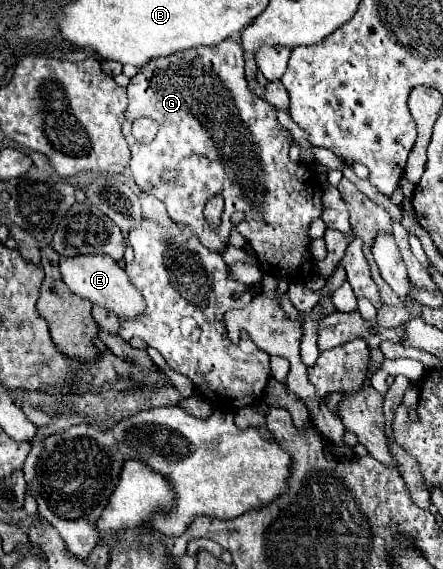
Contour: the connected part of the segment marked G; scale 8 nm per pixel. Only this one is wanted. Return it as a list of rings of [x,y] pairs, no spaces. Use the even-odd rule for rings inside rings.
[[[226,39],[214,47],[196,47],[156,61],[148,61],[126,87],[130,105],[126,109],[126,123],[122,133],[130,145],[130,171],[138,187],[158,197],[172,221],[188,225],[206,249],[222,253],[228,245],[228,217],[244,217],[236,229],[242,233],[258,255],[262,271],[286,279],[288,283],[304,283],[314,273],[314,259],[310,257],[306,241],[306,229],[314,219],[322,215],[322,185],[314,171],[306,165],[292,163],[288,157],[290,141],[286,129],[276,121],[276,109],[254,97],[244,77],[244,49],[238,41]],[[138,117],[152,117],[160,123],[156,139],[148,145],[138,143],[132,137],[132,121]],[[174,173],[172,179],[168,175]],[[220,195],[224,199],[224,211],[220,227],[212,229],[204,217],[204,205],[210,197]]]

